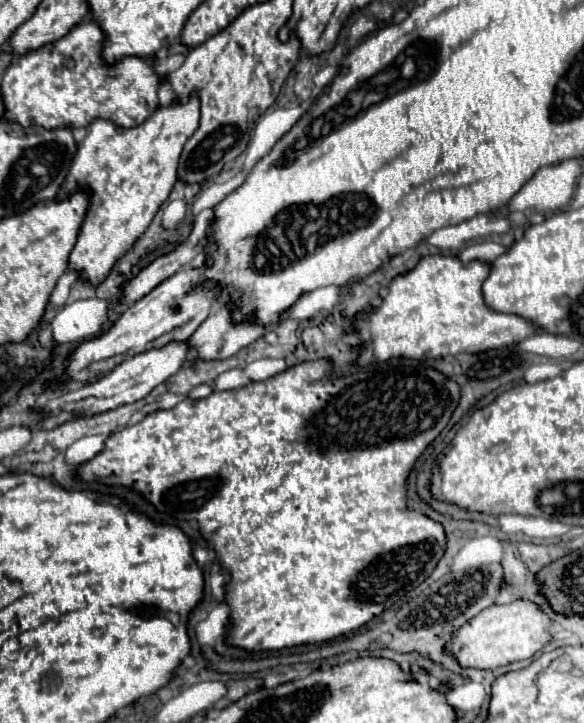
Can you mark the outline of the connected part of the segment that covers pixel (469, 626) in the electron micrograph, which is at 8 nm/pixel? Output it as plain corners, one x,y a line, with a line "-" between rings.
514,600
510,604
502,604
502,606
490,606
486,610
482,610
480,614
476,614
474,618
470,618
470,622
464,622
454,638
450,640
450,654
454,656
454,660
462,666
462,668
480,668
480,670
494,670
498,666
516,662
516,660
526,660
532,658
534,652
538,652
546,642
550,642
550,634
546,634
546,630
550,628
550,620
532,604
526,600

